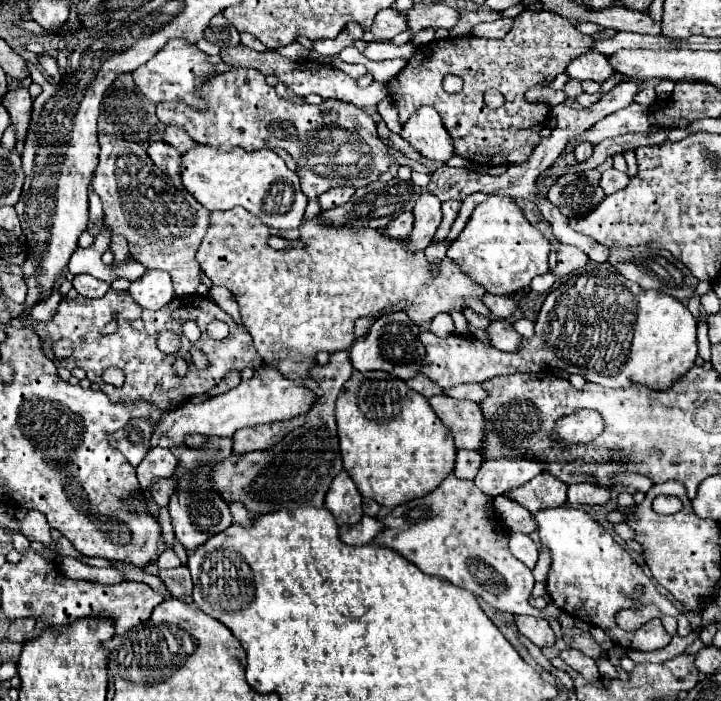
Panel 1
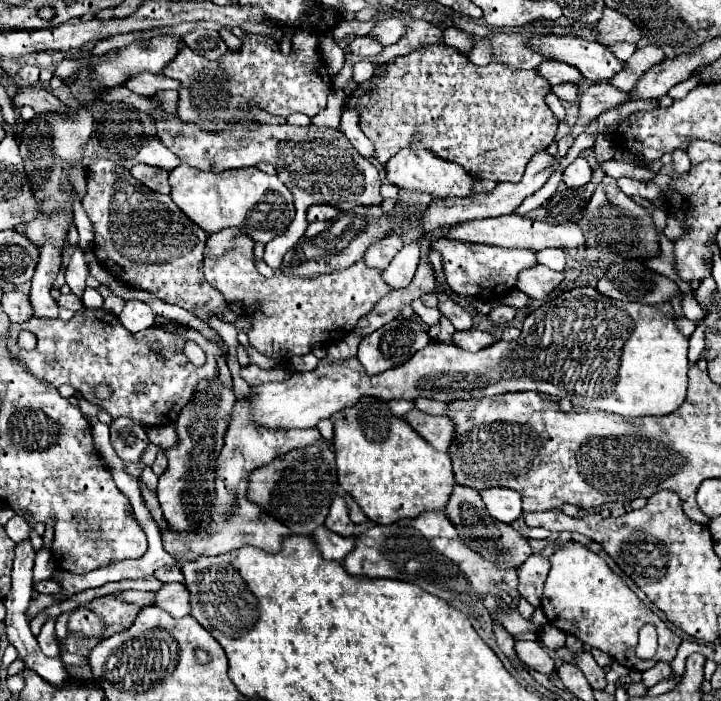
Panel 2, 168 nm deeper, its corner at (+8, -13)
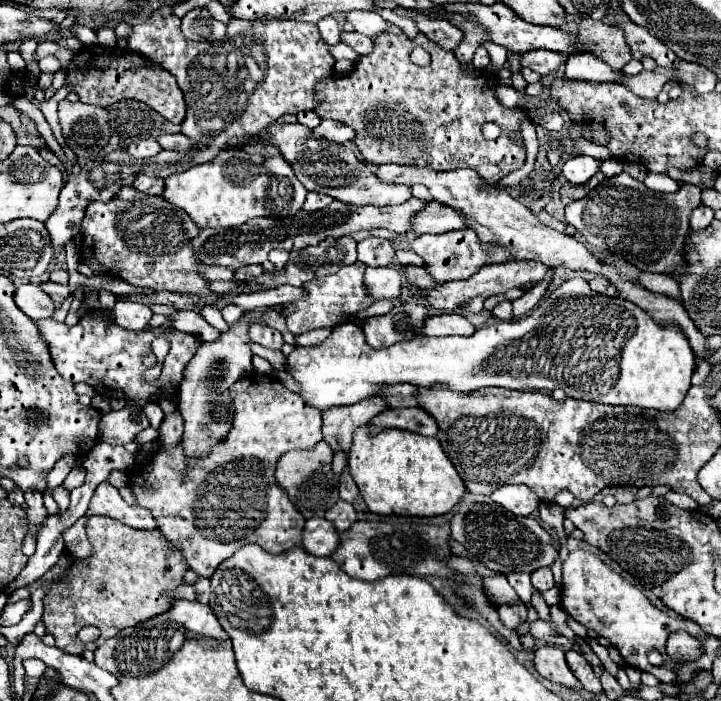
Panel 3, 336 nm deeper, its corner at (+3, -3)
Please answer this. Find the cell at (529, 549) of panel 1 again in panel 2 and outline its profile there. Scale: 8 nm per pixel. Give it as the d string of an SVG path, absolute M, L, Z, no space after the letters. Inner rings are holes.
M532 555L520 569L518 569L518 591L524 599L528 599L534 607L540 605L542 599L542 589L546 575L550 571L550 561L542 555Z

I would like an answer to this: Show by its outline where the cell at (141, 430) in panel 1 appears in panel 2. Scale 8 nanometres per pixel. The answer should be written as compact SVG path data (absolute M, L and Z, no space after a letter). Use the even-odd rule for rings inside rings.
M118 417L110 425L110 443L122 461L140 461L150 441L140 423L134 423L130 417Z

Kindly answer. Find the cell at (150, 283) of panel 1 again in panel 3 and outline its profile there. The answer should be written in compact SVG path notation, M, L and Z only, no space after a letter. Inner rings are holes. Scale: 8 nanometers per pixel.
M117 301L115 309L113 309L113 321L117 325L121 325L123 329L133 329L133 331L141 331L149 325L151 321L151 309L143 303L137 301Z

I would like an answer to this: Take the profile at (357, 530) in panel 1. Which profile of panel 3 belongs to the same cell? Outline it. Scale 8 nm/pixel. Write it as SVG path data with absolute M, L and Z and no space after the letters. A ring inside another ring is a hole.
M313 517L307 519L305 529L303 529L303 547L311 555L323 557L331 555L339 547L339 533L331 521L325 517Z

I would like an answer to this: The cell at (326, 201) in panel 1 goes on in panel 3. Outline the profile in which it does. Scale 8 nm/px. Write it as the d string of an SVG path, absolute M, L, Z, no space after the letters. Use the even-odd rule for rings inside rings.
M307 193L307 201L305 201L303 209L305 211L319 211L319 209L327 207L331 201L333 201L331 197L325 197L321 193Z

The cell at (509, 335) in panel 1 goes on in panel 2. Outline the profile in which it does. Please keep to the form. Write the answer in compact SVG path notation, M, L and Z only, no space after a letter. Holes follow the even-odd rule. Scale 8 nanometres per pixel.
M478 329L456 331L452 335L452 343L456 343L460 349L466 349L466 351L480 351L482 347L488 347L494 341L496 341L494 335L490 335L486 331L478 331Z

